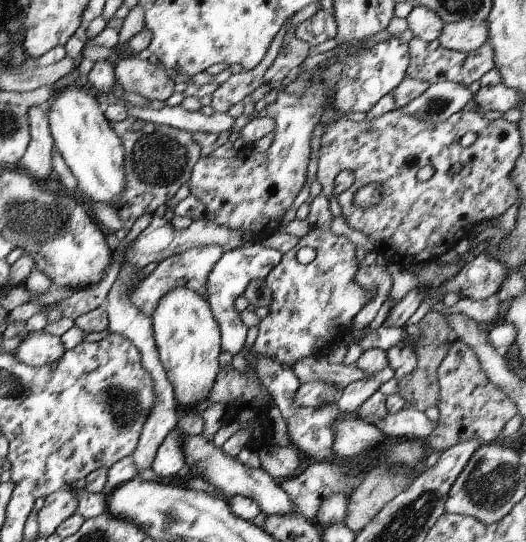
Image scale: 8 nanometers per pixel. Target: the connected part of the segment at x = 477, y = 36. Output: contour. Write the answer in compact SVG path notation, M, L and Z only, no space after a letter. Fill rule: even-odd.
M459 20L445 24L439 34L439 46L453 52L473 52L483 42L489 42L487 38L487 22L471 22L471 20Z

